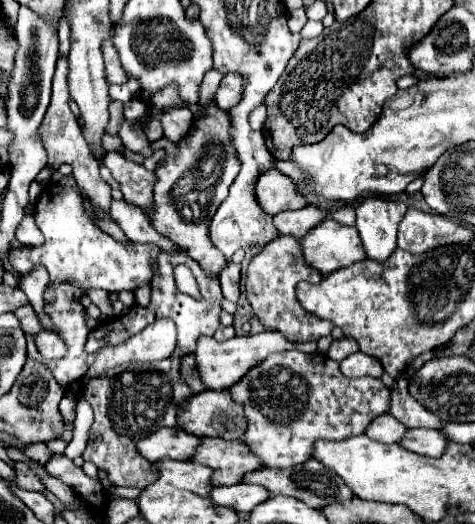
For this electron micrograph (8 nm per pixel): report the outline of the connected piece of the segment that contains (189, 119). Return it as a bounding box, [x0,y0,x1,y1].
[162,108,196,142]

